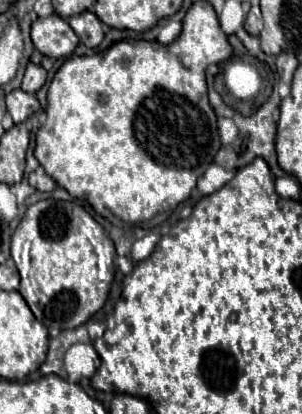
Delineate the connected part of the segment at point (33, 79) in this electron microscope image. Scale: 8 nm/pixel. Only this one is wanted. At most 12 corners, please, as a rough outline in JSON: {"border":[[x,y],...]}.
{"border":[[29,63],[21,89],[35,93],[45,85],[47,71]]}

